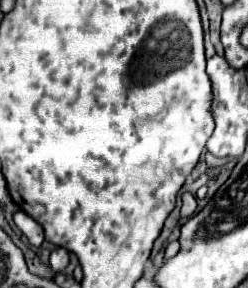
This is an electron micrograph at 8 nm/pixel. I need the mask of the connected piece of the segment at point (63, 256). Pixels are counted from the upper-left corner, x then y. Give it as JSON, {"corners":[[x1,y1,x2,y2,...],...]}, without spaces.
{"corners":[[59,248,55,252,51,252,51,268,53,272,61,272,67,264,69,264,69,252,65,248]]}

